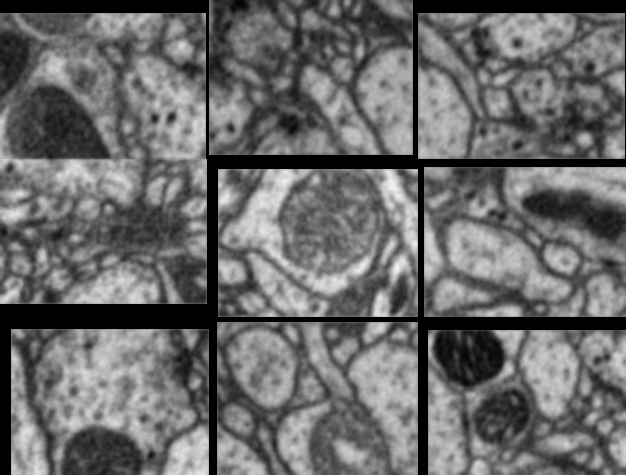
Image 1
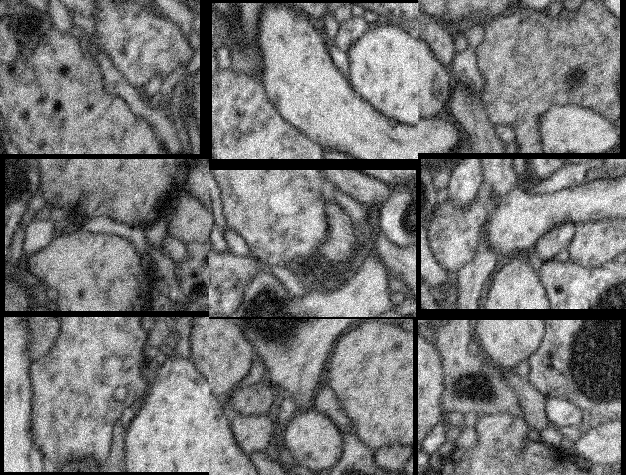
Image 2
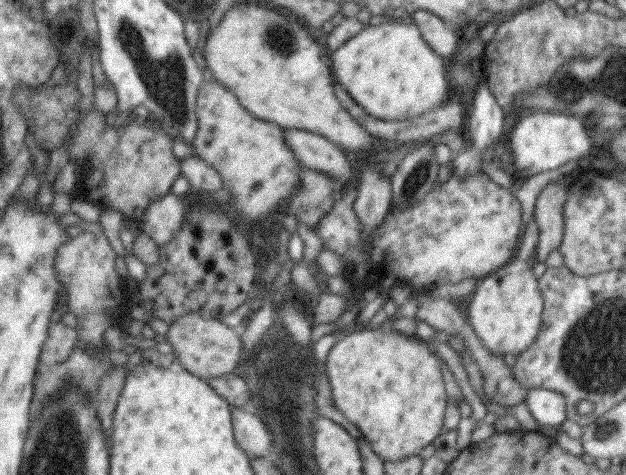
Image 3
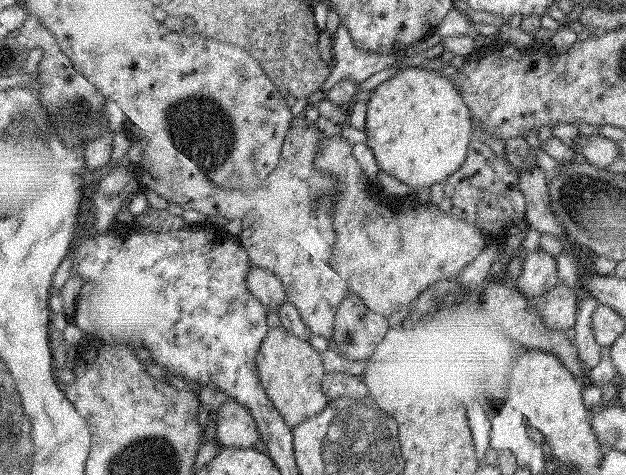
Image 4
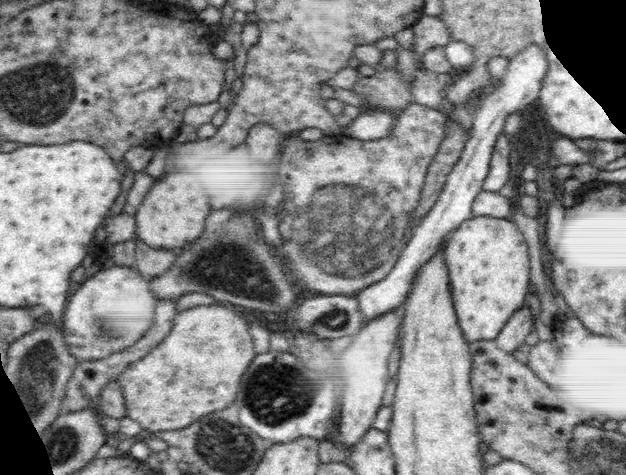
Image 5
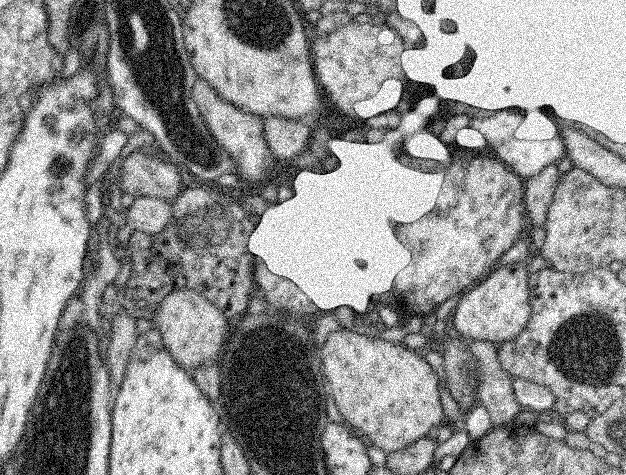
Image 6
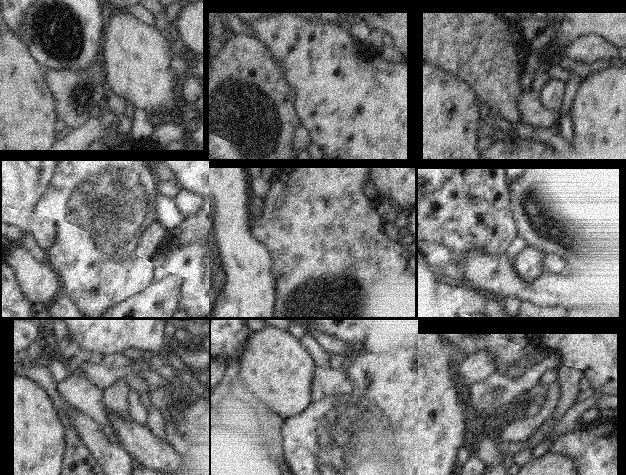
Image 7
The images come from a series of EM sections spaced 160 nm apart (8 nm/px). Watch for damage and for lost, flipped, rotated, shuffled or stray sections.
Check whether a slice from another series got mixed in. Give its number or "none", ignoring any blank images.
none

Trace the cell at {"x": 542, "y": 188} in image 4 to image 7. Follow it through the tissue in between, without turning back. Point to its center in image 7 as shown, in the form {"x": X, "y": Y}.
{"x": 117, "y": 465}

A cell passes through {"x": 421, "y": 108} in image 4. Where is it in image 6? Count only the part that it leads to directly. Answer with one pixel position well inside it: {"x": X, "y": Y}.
{"x": 362, "y": 69}

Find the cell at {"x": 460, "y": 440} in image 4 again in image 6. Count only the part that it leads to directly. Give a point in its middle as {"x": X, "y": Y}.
{"x": 389, "y": 391}

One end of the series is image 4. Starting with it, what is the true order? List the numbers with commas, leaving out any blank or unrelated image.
4, 7, 1, 5, 2, 3, 6

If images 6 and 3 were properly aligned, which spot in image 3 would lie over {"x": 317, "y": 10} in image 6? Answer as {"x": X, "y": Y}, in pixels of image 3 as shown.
{"x": 327, "y": 16}

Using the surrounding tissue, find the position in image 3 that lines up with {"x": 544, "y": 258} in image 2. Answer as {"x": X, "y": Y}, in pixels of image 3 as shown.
{"x": 543, "y": 269}

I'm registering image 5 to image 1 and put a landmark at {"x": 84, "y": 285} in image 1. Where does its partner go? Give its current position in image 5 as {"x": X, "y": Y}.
{"x": 183, "y": 46}

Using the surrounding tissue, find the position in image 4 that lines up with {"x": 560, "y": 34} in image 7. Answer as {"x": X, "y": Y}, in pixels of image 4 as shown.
{"x": 348, "y": 27}

